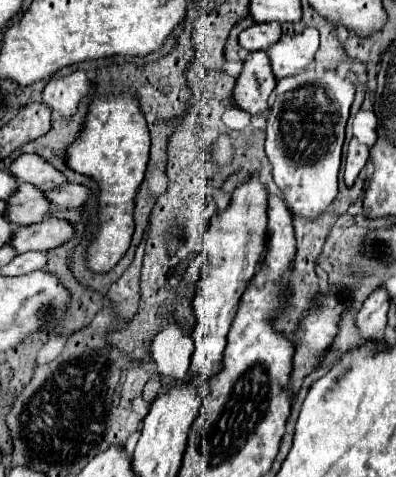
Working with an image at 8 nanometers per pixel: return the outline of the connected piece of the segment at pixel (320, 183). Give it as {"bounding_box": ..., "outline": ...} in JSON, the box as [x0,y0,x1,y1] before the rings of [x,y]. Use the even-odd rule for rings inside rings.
{"bounding_box":[266,71,354,221],"outline":[[[302,71],[298,75],[280,79],[274,89],[272,115],[268,117],[266,127],[266,155],[272,163],[274,183],[284,193],[290,211],[298,217],[310,221],[318,219],[318,215],[322,215],[338,195],[338,171],[344,143],[344,127],[348,121],[352,99],[354,99],[352,81],[338,77],[336,73],[326,73],[324,77],[318,77],[314,71]]]}

